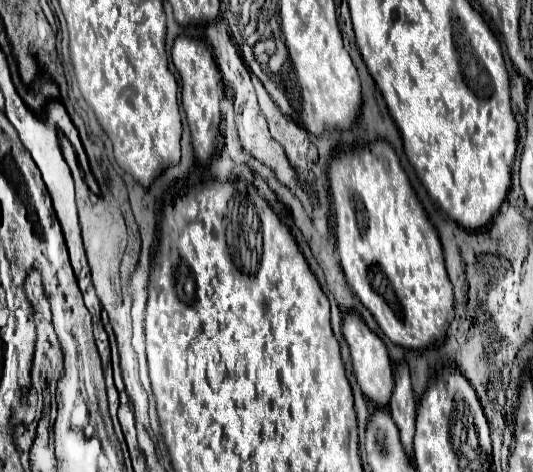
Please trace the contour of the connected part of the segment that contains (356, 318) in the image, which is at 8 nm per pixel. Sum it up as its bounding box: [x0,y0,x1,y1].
[342,314,394,408]

